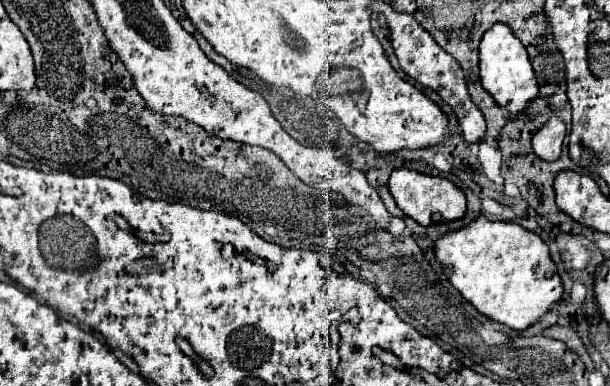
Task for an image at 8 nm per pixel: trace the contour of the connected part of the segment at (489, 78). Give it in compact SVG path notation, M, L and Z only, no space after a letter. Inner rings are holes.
M495 24L489 28L479 46L479 68L481 68L481 84L493 96L495 104L509 112L509 118L515 120L525 108L529 108L531 100L539 96L539 84L535 72L531 68L525 46L515 38L507 24Z

